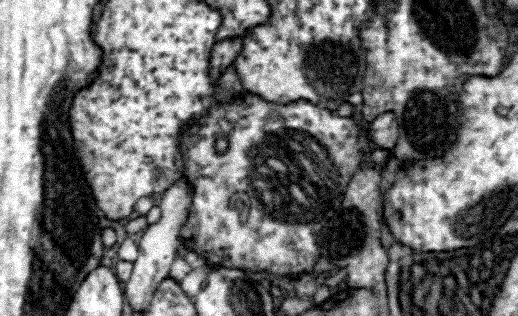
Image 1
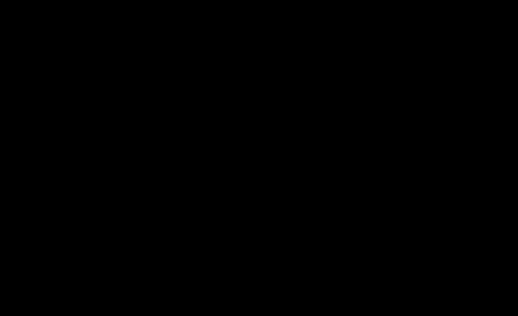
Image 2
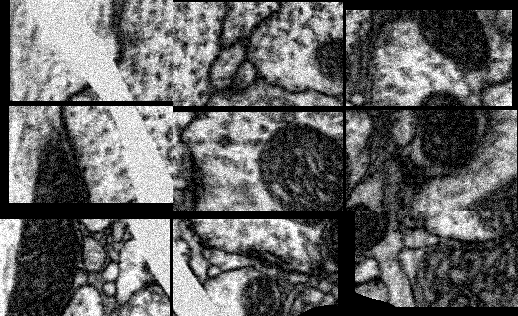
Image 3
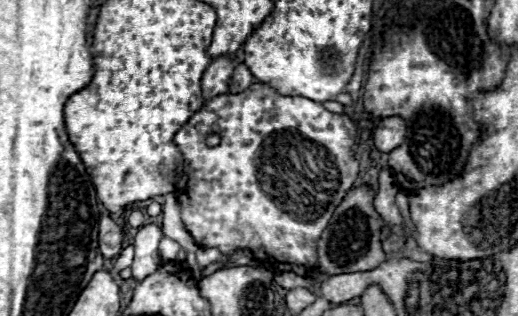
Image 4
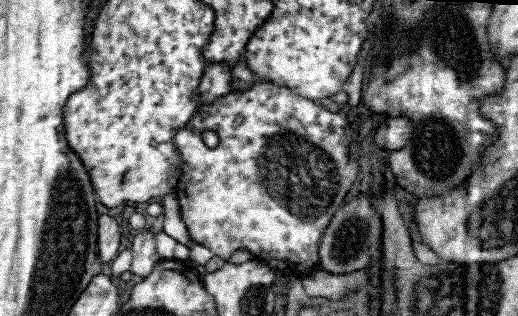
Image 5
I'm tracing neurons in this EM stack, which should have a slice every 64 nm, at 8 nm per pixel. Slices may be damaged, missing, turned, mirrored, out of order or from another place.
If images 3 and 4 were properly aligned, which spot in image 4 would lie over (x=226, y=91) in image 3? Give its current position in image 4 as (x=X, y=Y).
(x=220, y=96)

